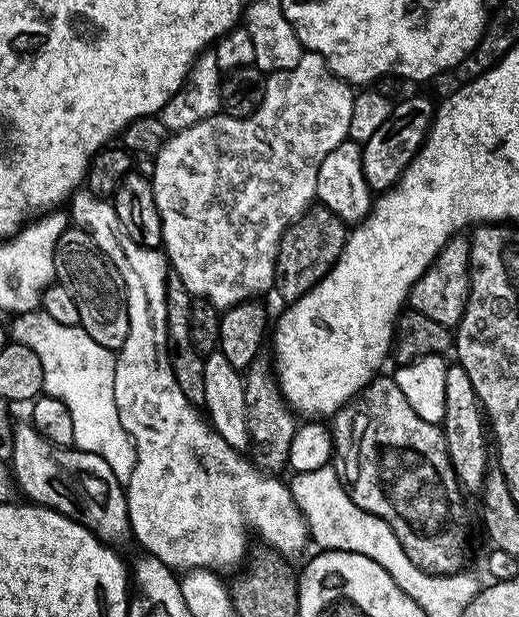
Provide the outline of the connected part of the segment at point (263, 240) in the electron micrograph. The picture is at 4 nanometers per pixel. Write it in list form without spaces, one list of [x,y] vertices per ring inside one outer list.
[[[304,51],[301,62],[289,70],[272,72],[266,77],[263,85],[263,100],[259,108],[251,116],[239,120],[236,116],[220,114],[205,118],[205,122],[197,122],[197,126],[189,126],[189,130],[168,135],[165,146],[153,158],[155,169],[149,172],[151,189],[154,201],[157,202],[157,212],[161,214],[161,234],[163,235],[162,251],[167,254],[167,263],[170,271],[176,272],[185,282],[192,297],[208,300],[217,309],[231,308],[234,304],[240,304],[246,300],[254,300],[262,297],[262,292],[271,292],[275,287],[275,259],[279,253],[279,243],[283,232],[291,224],[294,224],[308,208],[312,207],[317,190],[317,170],[329,154],[342,140],[348,139],[349,118],[353,115],[353,102],[355,92],[347,81],[337,78],[333,70],[315,52]]]

